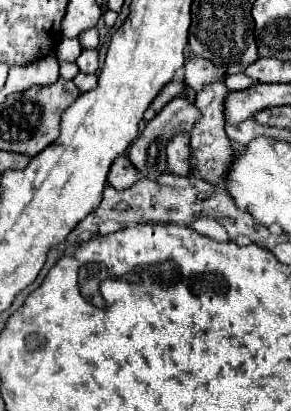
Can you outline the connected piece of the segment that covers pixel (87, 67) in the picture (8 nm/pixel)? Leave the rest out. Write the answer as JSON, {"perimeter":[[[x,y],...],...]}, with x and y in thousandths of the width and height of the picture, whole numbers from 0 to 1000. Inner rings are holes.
{"perimeter":[[[292,119],[278,139],[258,148],[285,178],[333,178],[340,168],[340,124],[333,119]]]}

